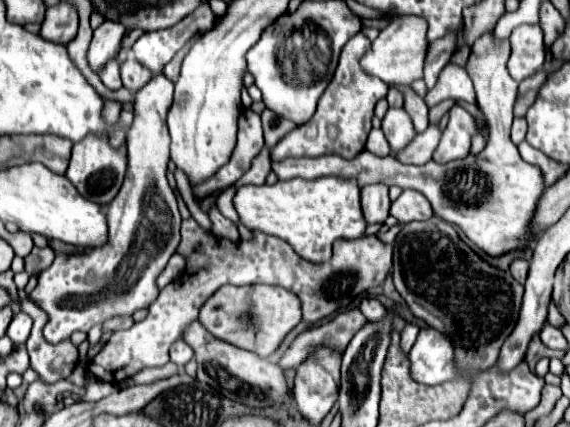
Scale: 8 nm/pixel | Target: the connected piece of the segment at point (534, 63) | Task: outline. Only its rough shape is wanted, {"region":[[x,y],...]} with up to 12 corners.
{"region":[[519,26],[509,38],[507,62],[515,82],[543,70],[539,26]]}

